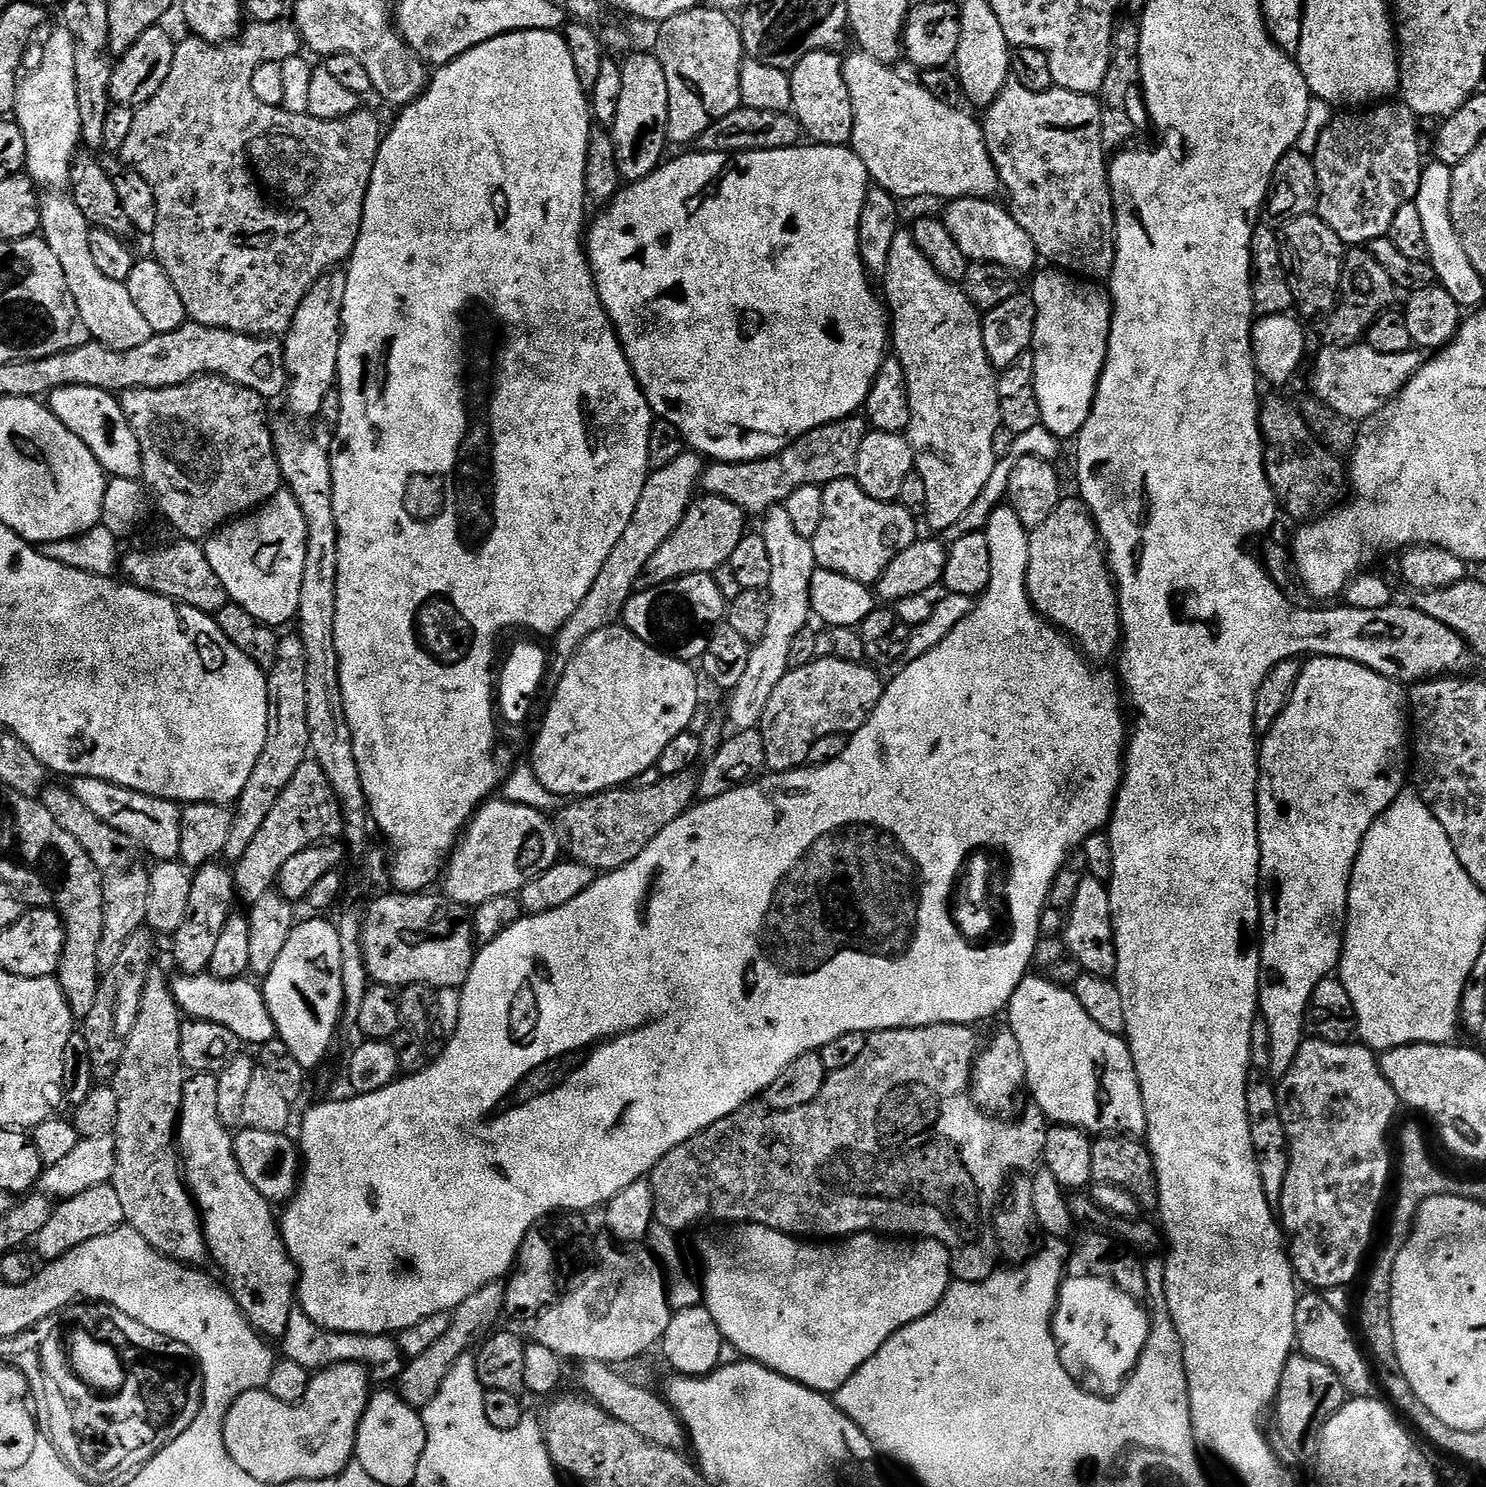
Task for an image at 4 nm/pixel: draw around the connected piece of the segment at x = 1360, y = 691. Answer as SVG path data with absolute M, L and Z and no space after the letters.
M1312 656L1307 663L1300 669L1300 677L1294 686L1294 694L1286 710L1282 710L1278 722L1274 722L1272 729L1263 733L1258 744L1260 761L1260 777L1256 787L1256 813L1260 839L1260 927L1258 929L1260 1006L1258 1012L1268 1027L1270 1066L1267 1071L1276 1078L1288 1073L1298 1054L1300 1043L1306 1039L1304 1015L1306 1006L1310 1002L1310 994L1314 994L1314 986L1318 986L1318 982L1329 979L1339 969L1340 955L1344 949L1344 924L1348 921L1350 878L1354 870L1354 862L1358 858L1358 850L1362 846L1362 838L1366 838L1366 830L1370 830L1374 821L1388 809L1390 802L1394 802L1394 798L1398 798L1398 794L1404 791L1406 787L1404 771L1407 768L1409 771L1410 768L1410 740L1406 735L1405 689L1397 681L1386 678L1358 662L1329 656Z

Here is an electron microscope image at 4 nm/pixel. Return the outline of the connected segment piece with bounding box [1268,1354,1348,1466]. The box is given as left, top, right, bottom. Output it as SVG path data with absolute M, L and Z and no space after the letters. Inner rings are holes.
M1293 1354L1293 1355L1289 1356L1289 1358L1287 1360L1287 1364L1283 1368L1282 1378L1279 1380L1279 1389L1276 1392L1276 1399L1274 1401L1274 1409L1276 1408L1276 1426L1275 1426L1272 1434L1270 1432L1269 1436L1268 1436L1268 1441L1269 1441L1270 1445L1272 1446L1273 1455L1277 1458L1277 1461L1279 1463L1280 1463L1280 1461L1286 1463L1286 1464L1283 1464L1286 1466L1292 1466L1292 1465L1288 1465L1288 1464L1296 1463L1303 1456L1303 1454L1306 1450L1307 1442L1309 1445L1310 1436L1309 1436L1309 1440L1308 1440L1308 1434L1309 1434L1310 1430L1312 1429L1312 1431L1313 1431L1315 1429L1315 1426L1324 1424L1325 1421L1328 1420L1329 1417L1331 1417L1334 1413L1336 1413L1337 1410L1340 1409L1343 1404L1347 1403L1347 1400L1348 1400L1348 1395L1345 1390L1345 1386L1343 1386L1342 1382L1340 1382L1340 1378L1338 1378L1337 1373L1334 1372L1334 1370L1332 1370L1332 1368L1330 1368L1318 1361L1314 1361L1303 1354Z

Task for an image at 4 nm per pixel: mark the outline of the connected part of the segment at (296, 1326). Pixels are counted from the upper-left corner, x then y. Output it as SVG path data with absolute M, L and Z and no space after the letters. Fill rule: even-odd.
M294 1310L290 1316L286 1334L280 1341L283 1357L297 1362L309 1372L332 1368L338 1364L363 1363L370 1369L371 1379L380 1384L392 1384L401 1376L406 1358L400 1349L399 1341L390 1334L382 1336L350 1335L348 1333L327 1332L317 1326L303 1310Z

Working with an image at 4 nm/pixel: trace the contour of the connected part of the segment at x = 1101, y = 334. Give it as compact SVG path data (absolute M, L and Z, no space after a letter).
M1048 266L1045 269L1045 272L1037 271L1031 277L1033 280L1030 295L1036 307L1036 325L1030 349L1034 354L1034 382L1040 407L1040 423L1046 430L1050 430L1050 434L1054 434L1062 442L1068 442L1080 435L1082 426L1086 426L1086 418L1090 418L1096 387L1108 357L1108 343L1112 329L1112 301L1109 293L1105 289L1104 292L1100 289L1099 283L1055 266Z

